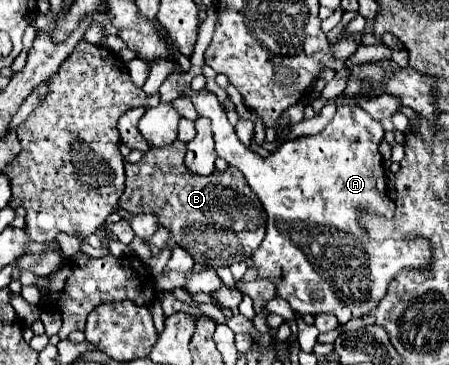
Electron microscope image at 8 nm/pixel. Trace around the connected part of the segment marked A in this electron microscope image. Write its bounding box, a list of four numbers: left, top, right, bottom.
[183,87,433,325]

